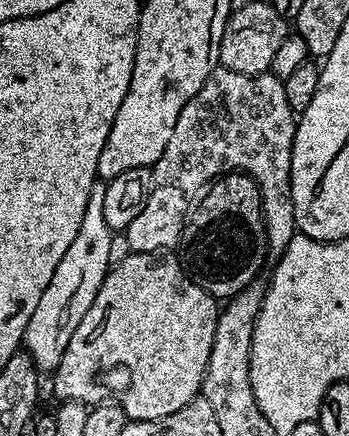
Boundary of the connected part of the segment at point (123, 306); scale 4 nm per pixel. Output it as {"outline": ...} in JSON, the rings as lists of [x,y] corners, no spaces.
{"outline":[[[139,253],[125,256],[109,270],[98,297],[94,297],[94,305],[78,321],[78,329],[74,329],[74,337],[70,337],[70,345],[66,345],[66,353],[62,353],[62,361],[51,376],[52,387],[60,401],[88,401],[92,387],[97,387],[112,394],[109,396],[119,403],[129,420],[161,419],[201,394],[210,349],[216,340],[218,303],[188,278],[175,258]]]}

